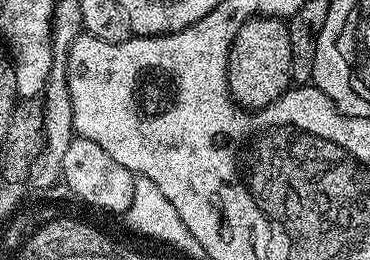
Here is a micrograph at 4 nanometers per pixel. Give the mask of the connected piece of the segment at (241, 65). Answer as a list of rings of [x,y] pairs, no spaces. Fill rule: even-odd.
[[[252,17],[237,34],[230,47],[228,91],[237,106],[249,111],[264,109],[287,93],[293,84],[292,52],[288,26],[278,17]]]

